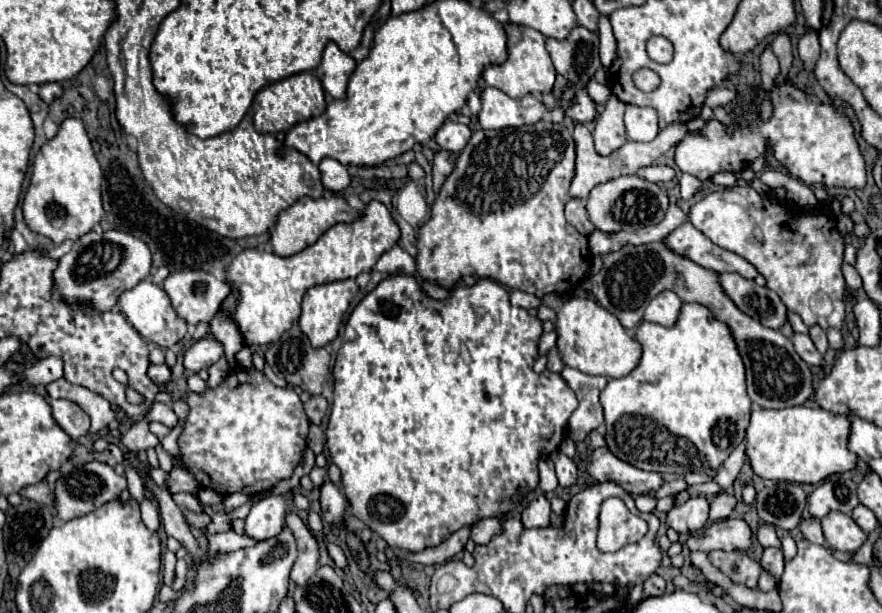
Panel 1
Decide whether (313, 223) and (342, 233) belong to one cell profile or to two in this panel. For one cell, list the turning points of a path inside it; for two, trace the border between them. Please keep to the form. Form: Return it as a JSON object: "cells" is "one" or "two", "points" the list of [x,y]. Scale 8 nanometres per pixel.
{"cells":"two","points":[[291,256],[300,253],[300,251],[310,247],[310,245],[314,245],[330,227],[338,223],[351,223],[355,221],[360,216],[360,212]]}

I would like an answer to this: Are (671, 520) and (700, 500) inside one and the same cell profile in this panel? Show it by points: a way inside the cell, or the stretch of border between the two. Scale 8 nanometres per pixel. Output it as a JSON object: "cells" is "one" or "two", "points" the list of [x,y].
{"cells":"one","points":[[694,503]]}

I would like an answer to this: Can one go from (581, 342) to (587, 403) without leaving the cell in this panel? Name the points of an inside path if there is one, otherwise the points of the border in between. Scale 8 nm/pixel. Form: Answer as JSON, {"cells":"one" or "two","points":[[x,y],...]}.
{"cells":"two","points":[[565,366],[573,367],[574,369],[580,369],[580,371],[583,371],[584,373],[589,373],[590,375],[605,375],[607,378],[609,378]]}

